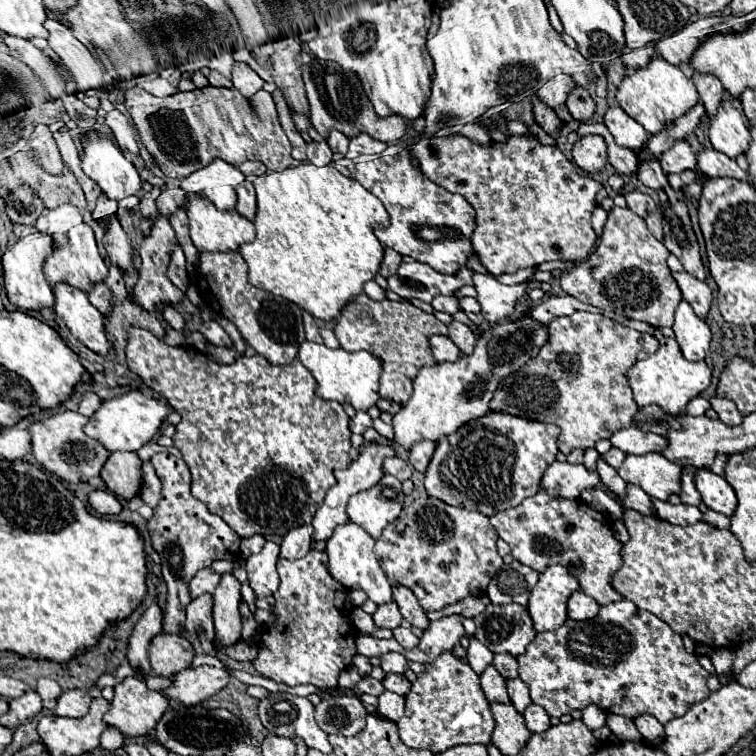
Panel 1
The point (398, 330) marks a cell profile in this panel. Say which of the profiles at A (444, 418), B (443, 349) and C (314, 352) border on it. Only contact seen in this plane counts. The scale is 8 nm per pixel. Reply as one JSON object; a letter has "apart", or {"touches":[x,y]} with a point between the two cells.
{"A":{"touches":[414,378]},"B":{"touches":[430,346]},"C":{"touches":[374,357]}}

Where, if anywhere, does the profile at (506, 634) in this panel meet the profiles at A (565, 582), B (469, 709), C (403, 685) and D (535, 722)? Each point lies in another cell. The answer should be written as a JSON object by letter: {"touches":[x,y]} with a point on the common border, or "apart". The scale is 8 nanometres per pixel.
{"A":{"touches":[530,619]},"B":"apart","C":"apart","D":"apart"}

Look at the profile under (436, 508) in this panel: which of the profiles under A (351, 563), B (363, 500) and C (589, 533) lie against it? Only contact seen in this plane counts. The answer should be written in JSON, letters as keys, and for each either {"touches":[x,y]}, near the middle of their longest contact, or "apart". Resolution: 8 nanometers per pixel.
{"A":{"touches":[380,564]},"B":{"touches":[391,521]},"C":{"touches":[494,527]}}

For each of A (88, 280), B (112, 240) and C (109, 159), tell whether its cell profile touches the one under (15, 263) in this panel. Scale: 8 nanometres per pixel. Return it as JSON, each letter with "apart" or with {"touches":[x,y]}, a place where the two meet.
{"A":{"touches":[43,265]},"B":"apart","C":"apart"}

